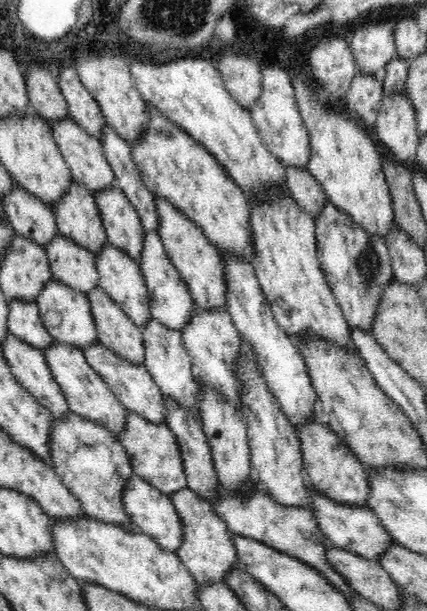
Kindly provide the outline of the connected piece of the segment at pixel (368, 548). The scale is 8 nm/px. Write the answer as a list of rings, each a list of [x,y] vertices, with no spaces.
[[[309,487],[309,495],[311,495],[309,507],[313,509],[313,515],[318,520],[319,529],[328,537],[329,547],[336,546],[354,552],[363,558],[379,561],[383,550],[387,550],[389,546],[396,543],[396,540],[391,538],[389,532],[381,525],[375,511],[369,506],[339,504],[320,492],[316,492],[312,487]]]

